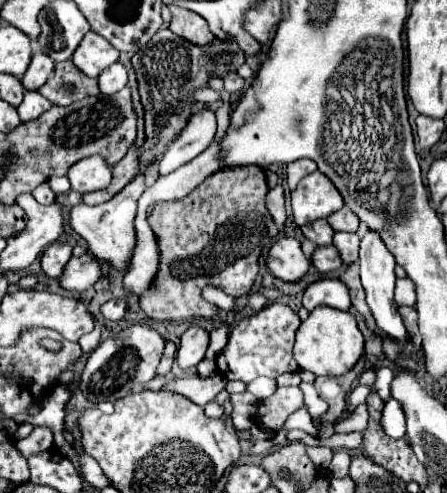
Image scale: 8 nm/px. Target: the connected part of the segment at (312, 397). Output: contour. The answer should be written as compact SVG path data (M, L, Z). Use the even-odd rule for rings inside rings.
M302 382L300 388L303 391L304 403L307 405L313 423L320 433L322 426L318 420L327 411L328 404L320 398L313 383Z

